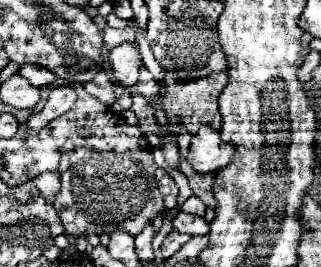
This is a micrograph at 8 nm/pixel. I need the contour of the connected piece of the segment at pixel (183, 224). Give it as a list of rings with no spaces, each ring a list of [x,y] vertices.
[[[179,212],[177,218],[173,220],[173,228],[177,232],[185,232],[185,234],[191,234],[191,236],[203,236],[203,234],[209,232],[209,222],[203,216]]]

